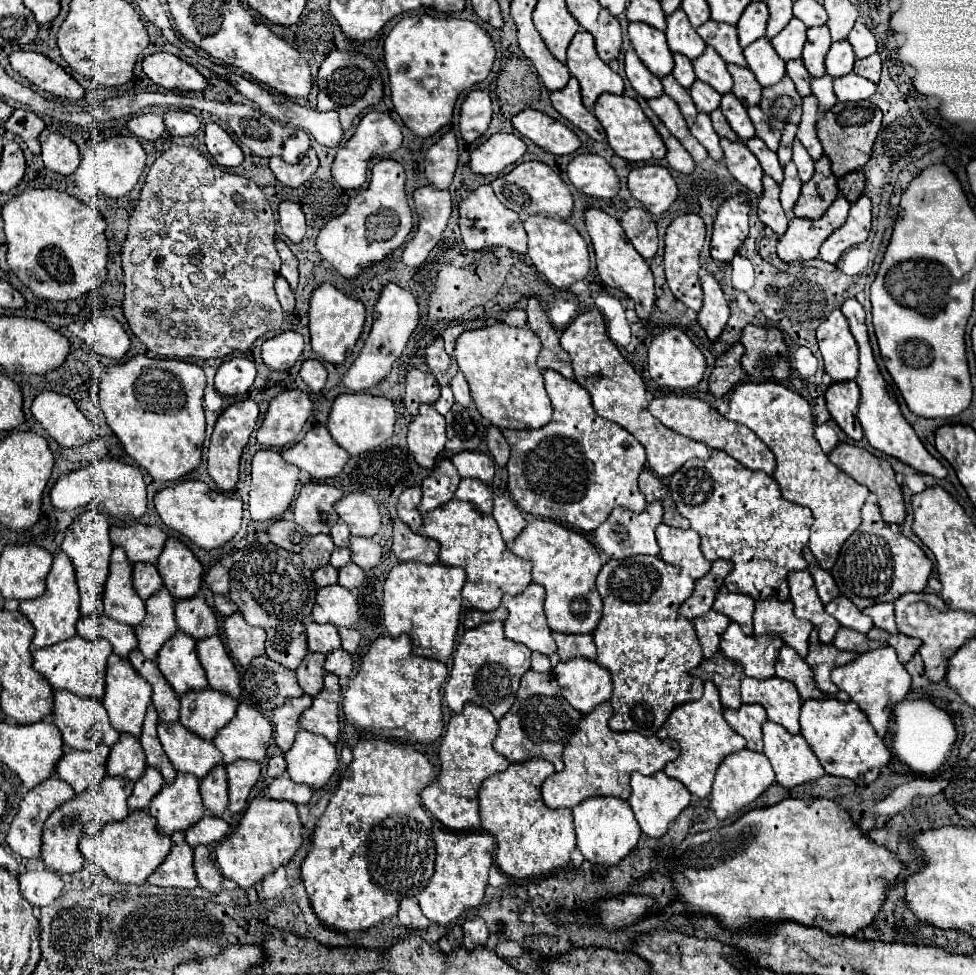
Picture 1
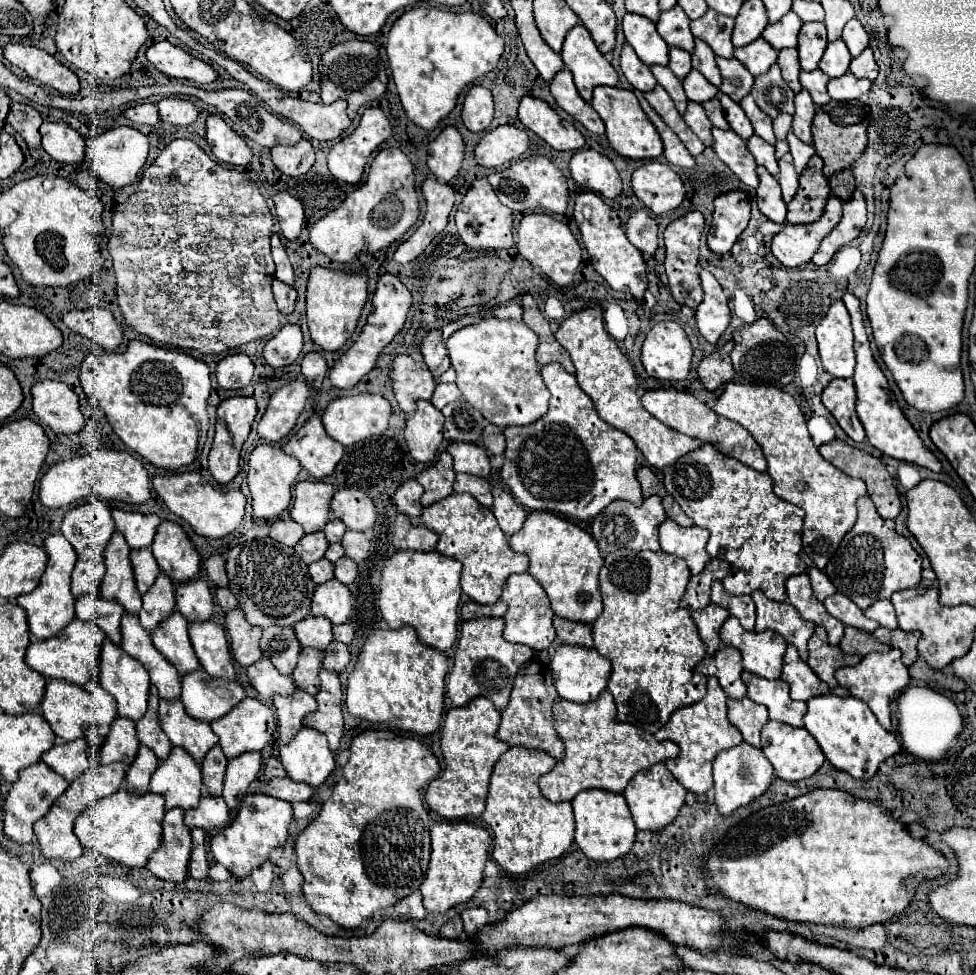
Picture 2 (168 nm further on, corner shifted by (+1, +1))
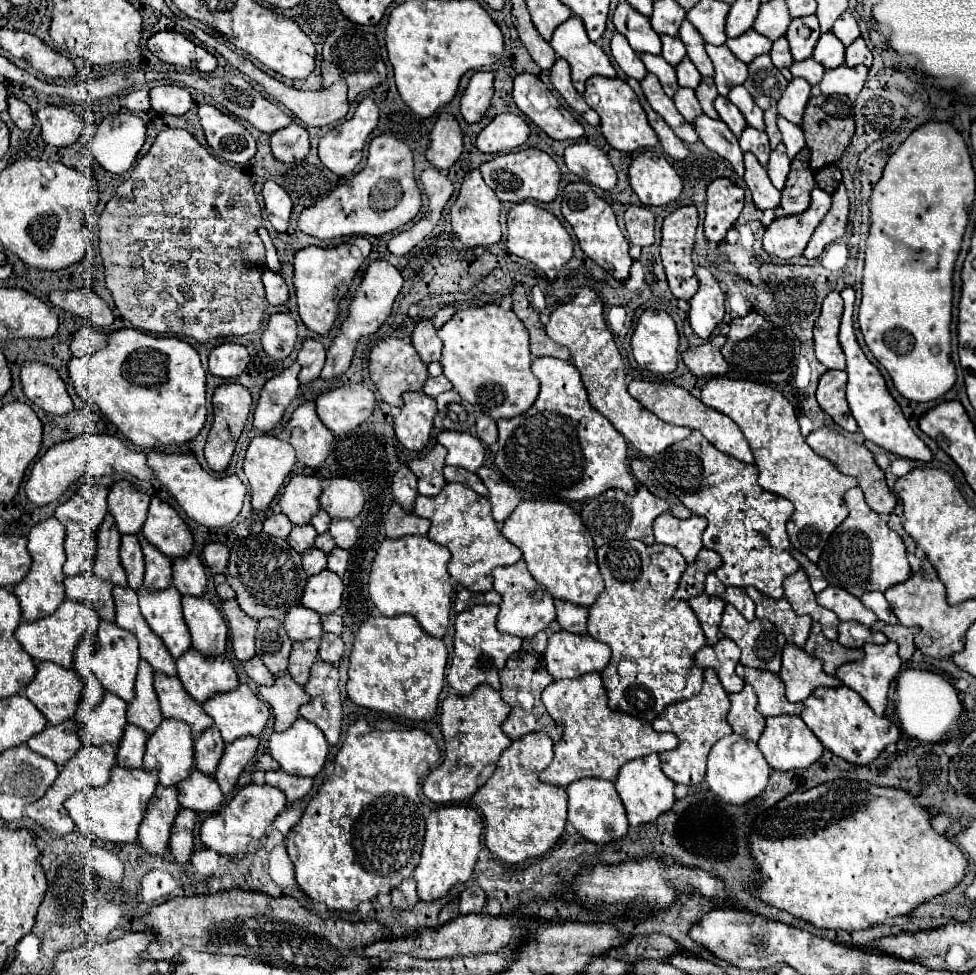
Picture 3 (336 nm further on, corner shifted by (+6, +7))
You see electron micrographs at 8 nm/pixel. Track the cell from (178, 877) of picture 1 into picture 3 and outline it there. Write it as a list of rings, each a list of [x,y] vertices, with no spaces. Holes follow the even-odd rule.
[[[158,784],[156,794],[152,796],[152,802],[148,804],[144,822],[140,824],[140,830],[138,830],[138,840],[148,852],[152,854],[166,852],[178,808],[180,804],[178,804],[176,786],[164,788]]]

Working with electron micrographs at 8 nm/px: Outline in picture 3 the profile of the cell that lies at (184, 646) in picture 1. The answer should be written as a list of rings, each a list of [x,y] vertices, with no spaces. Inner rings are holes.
[[[170,586],[168,590],[136,590],[140,600],[142,616],[146,618],[148,626],[164,640],[172,658],[182,656],[190,644],[188,626],[182,616],[180,598],[182,594]]]

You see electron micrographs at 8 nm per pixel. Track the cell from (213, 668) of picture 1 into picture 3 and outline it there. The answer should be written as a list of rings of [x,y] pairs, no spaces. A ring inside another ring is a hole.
[[[182,596],[182,608],[192,634],[192,646],[204,656],[222,656],[228,626],[216,606],[202,596]]]

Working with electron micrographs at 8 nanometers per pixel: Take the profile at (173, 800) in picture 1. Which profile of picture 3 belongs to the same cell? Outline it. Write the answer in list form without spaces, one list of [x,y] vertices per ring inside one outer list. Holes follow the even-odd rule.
[[[164,718],[152,736],[148,736],[144,752],[144,768],[158,772],[162,786],[176,786],[188,778],[194,766],[194,740],[186,722]]]

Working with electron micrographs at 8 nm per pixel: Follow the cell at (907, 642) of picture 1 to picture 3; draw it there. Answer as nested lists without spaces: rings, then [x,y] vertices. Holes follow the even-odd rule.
[[[876,622],[872,628],[884,632],[888,636],[888,640],[896,642],[900,646],[898,650],[898,656],[902,660],[910,660],[910,656],[914,654],[916,646],[914,646],[914,634],[916,634],[916,628],[906,628],[902,624],[884,624],[884,622]]]

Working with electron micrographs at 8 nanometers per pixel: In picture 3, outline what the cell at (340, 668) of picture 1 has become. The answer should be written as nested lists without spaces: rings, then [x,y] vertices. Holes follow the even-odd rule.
[[[322,634],[318,654],[320,654],[320,658],[324,662],[336,664],[342,658],[342,654],[344,654],[344,642],[336,634]]]

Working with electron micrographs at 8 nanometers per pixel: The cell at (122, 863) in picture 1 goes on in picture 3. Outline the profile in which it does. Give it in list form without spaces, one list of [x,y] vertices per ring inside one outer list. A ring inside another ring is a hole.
[[[116,764],[112,768],[110,780],[102,788],[88,786],[88,790],[80,790],[72,794],[72,798],[68,798],[64,806],[82,834],[94,834],[100,840],[108,840],[108,842],[136,842],[138,826],[144,818],[150,798],[154,796],[156,784],[158,784],[156,774],[152,774],[152,770],[150,772],[144,768],[124,770]]]

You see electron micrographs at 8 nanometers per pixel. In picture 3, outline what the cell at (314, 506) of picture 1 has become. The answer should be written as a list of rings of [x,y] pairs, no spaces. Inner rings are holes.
[[[294,474],[286,484],[278,506],[290,518],[292,524],[308,524],[310,518],[320,510],[318,496],[322,492],[320,480],[316,476]]]

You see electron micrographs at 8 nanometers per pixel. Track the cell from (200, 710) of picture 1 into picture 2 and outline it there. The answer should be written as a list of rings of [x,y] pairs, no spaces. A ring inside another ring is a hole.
[[[203,668],[185,674],[181,686],[181,702],[185,712],[201,722],[211,722],[231,708],[235,708],[243,698],[245,690],[237,680],[221,680],[209,676]]]

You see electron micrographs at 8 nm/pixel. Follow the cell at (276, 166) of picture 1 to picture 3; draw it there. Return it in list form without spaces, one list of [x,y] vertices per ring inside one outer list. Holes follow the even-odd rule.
[[[292,122],[284,130],[278,130],[270,138],[272,154],[280,162],[298,162],[308,154],[308,132],[304,126]]]

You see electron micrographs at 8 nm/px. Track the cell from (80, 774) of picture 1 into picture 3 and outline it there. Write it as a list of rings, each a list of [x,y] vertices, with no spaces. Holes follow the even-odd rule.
[[[64,720],[58,726],[46,726],[40,734],[32,736],[26,742],[36,754],[46,756],[54,760],[60,768],[78,752],[80,744],[80,734],[76,728],[76,720]]]

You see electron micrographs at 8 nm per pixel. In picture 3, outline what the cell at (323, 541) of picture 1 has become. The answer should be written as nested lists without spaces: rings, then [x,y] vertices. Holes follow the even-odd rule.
[[[304,524],[304,526],[292,526],[292,532],[288,536],[288,544],[298,550],[298,552],[304,552],[308,548],[314,546],[314,540],[316,540],[316,530],[314,526],[310,524]]]

